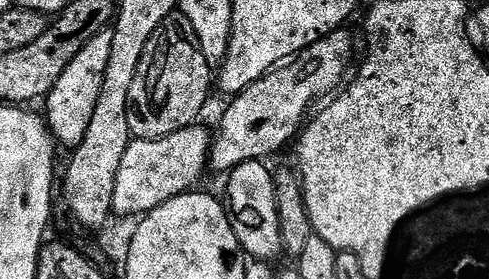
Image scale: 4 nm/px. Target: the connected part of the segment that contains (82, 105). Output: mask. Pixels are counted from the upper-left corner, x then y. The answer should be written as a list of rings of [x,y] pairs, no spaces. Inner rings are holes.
[[[107,27],[96,34],[84,47],[76,50],[72,63],[64,67],[64,75],[56,79],[52,91],[46,94],[45,124],[66,151],[77,149],[79,143],[88,135],[88,123],[92,123],[92,115],[96,111],[96,103],[100,99],[100,87],[104,87],[104,71],[108,71],[108,55],[112,51],[113,28]]]

